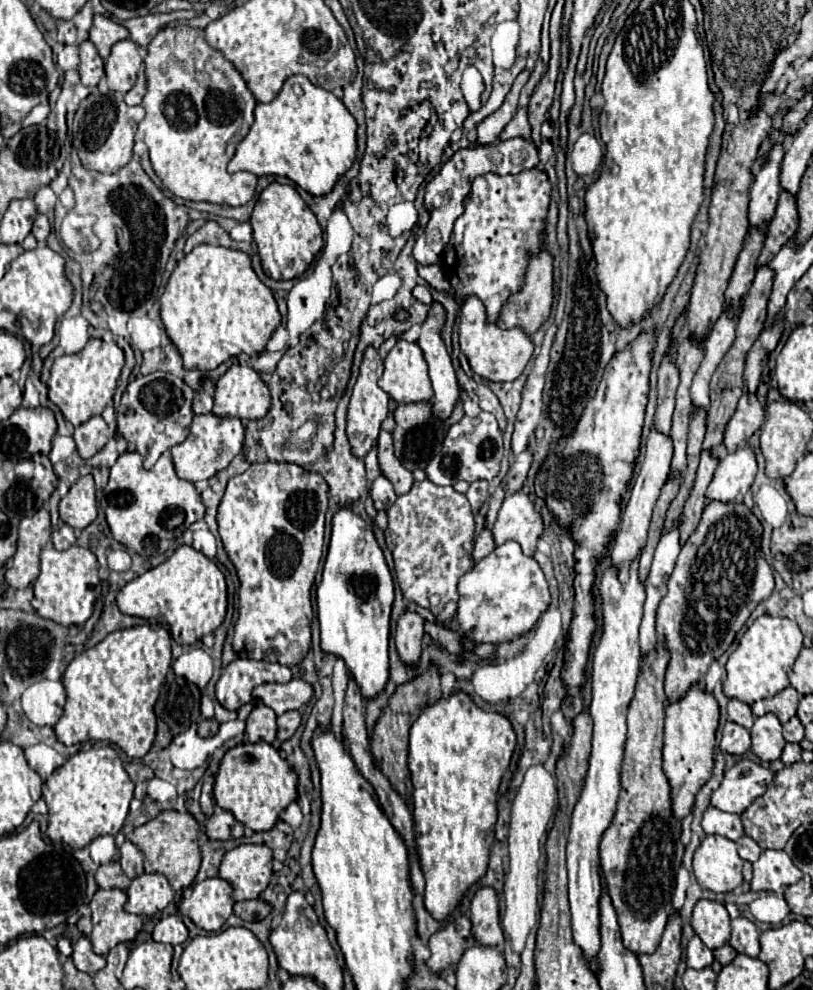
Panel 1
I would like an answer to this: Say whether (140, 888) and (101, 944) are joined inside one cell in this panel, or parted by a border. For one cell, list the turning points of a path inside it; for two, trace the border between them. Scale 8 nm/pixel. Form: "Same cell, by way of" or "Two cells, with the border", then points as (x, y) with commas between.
Two cells, with the border (126, 891), (128, 899), (127, 904), (125, 905), (125, 911), (128, 911), (129, 913), (135, 915), (140, 915), (144, 918)

